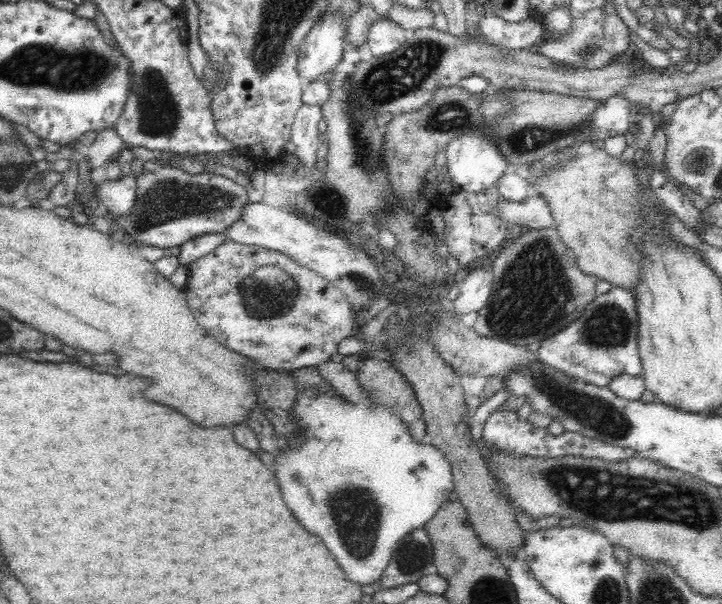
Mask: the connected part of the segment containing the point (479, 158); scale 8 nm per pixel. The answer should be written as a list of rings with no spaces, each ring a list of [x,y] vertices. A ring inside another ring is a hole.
[[[480,126],[470,134],[458,136],[452,142],[448,142],[446,156],[446,178],[453,182],[453,185],[459,192],[466,194],[480,194],[491,187],[505,172],[508,163],[499,155],[496,147],[491,143],[491,136],[487,130]]]

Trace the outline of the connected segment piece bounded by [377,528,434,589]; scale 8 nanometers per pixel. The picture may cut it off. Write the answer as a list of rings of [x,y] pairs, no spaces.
[[[417,528],[395,544],[392,558],[377,587],[414,583],[427,573],[425,566],[432,566],[433,561],[433,546],[428,533],[425,528]]]

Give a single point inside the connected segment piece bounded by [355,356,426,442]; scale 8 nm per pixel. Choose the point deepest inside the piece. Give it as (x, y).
(385, 386)

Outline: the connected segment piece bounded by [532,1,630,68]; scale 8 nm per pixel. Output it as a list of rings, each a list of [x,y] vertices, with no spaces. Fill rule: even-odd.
[[[606,2],[604,10],[590,10],[577,14],[573,20],[572,33],[567,36],[548,35],[534,46],[536,50],[552,61],[572,65],[572,67],[598,68],[613,62],[613,56],[624,52],[630,46],[630,31],[617,16],[612,3]]]

